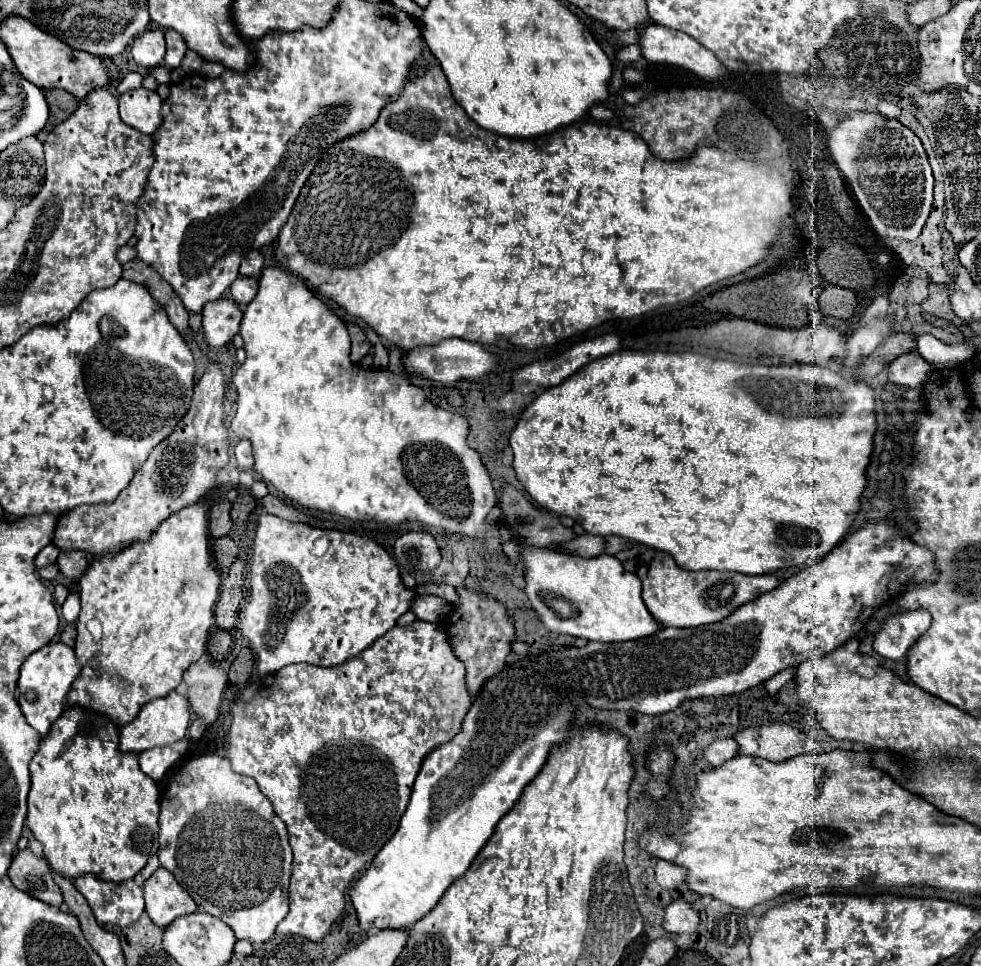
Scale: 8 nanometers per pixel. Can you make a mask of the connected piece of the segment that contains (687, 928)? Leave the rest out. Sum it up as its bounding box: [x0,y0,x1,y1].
[663,900,699,934]

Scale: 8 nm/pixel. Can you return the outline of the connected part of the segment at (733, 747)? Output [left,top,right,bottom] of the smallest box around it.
[703,738,737,766]

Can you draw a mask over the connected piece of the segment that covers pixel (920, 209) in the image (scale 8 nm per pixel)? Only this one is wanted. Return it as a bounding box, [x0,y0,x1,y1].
[829,112,933,242]

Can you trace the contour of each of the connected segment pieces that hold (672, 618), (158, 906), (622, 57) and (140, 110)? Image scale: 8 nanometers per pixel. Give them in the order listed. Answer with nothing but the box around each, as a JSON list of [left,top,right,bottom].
[[637,546,779,628],[143,868,197,930],[615,44,641,64],[119,86,163,134]]

